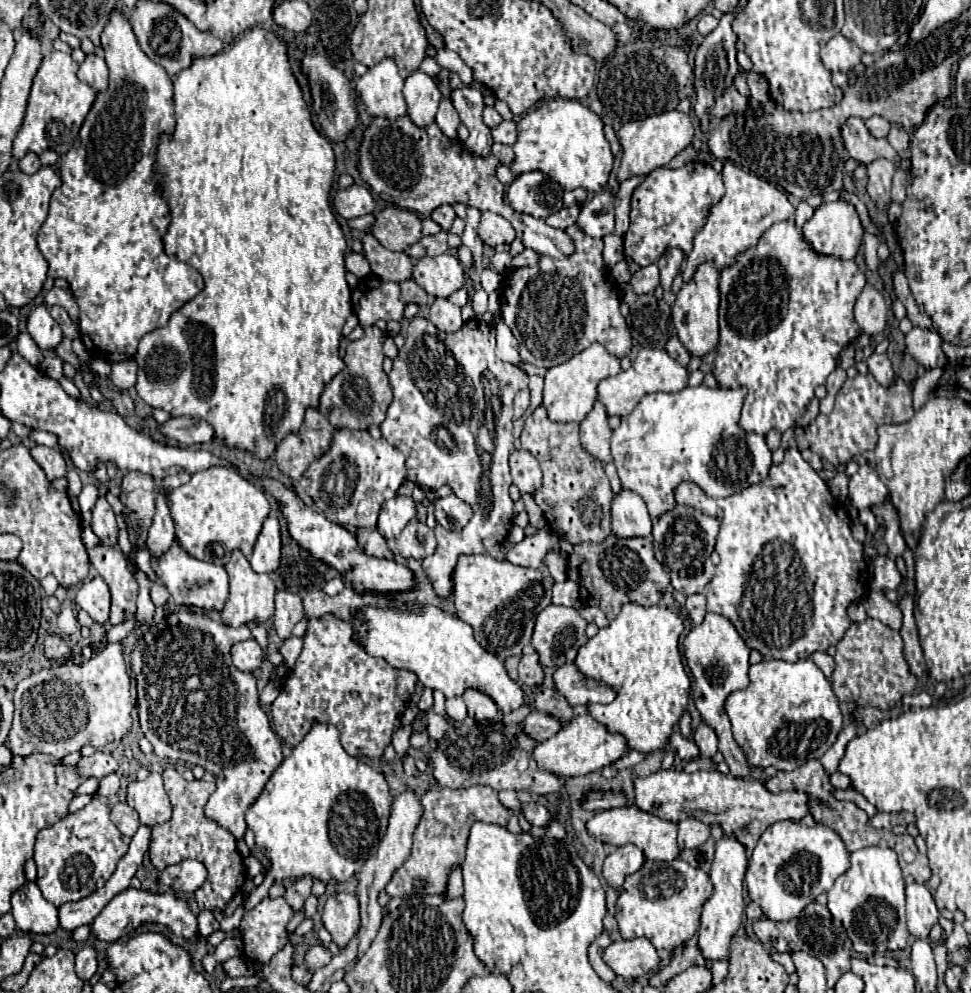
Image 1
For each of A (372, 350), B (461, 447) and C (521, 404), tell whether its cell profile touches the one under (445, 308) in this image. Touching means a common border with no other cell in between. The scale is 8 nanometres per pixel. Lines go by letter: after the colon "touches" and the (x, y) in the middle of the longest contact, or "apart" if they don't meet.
A: apart
B: touches (440, 329)
C: apart

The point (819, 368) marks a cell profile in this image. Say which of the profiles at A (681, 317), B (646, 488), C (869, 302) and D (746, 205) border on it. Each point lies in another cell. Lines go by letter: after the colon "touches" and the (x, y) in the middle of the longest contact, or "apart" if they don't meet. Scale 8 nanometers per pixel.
A: touches (718, 310)
B: touches (741, 409)
C: touches (854, 307)
D: touches (756, 243)

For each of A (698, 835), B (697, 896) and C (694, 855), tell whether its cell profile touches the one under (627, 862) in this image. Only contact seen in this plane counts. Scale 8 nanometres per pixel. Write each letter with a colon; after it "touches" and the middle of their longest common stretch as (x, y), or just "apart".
A: apart
B: touches (630, 875)
C: apart

